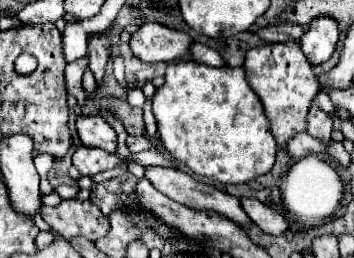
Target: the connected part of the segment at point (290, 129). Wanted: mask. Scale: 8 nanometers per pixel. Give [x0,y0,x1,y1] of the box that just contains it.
[243,39,319,147]

